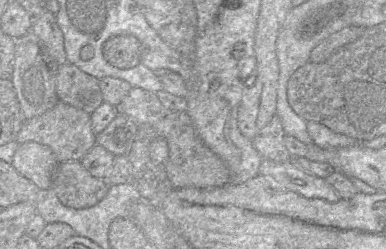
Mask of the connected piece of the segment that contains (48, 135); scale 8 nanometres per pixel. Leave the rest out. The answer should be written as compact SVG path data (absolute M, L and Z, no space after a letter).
M58 102L44 114L26 120L16 140L18 144L34 141L48 146L54 152L59 163L81 162L87 152L96 145L96 134L92 129L91 114L63 102Z

